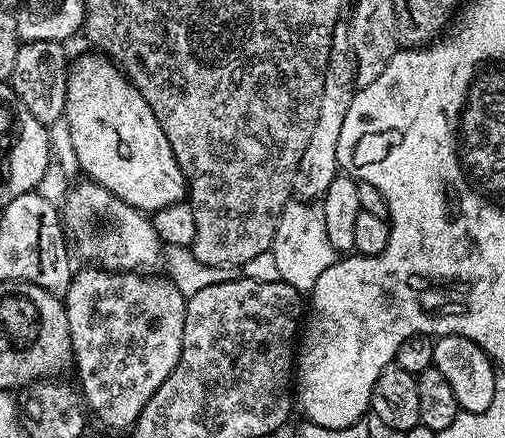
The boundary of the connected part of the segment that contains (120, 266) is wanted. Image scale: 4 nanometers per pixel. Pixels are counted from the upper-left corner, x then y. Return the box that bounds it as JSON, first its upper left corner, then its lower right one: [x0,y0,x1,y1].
[61,179,161,273]

